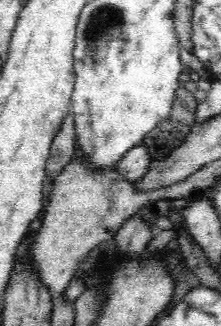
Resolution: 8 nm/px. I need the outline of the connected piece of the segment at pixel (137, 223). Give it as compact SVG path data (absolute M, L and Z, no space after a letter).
M140 211L121 223L114 240L120 245L121 253L141 253L147 247L156 230L142 219Z

